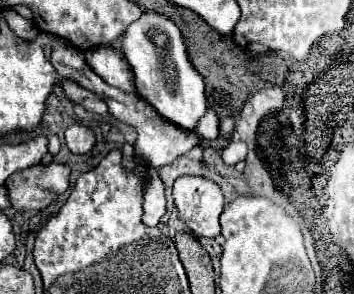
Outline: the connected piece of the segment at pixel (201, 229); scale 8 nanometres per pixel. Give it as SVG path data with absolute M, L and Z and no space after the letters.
M184 175L174 181L172 197L178 209L178 217L192 229L196 237L220 235L220 213L224 211L224 197L214 181Z

